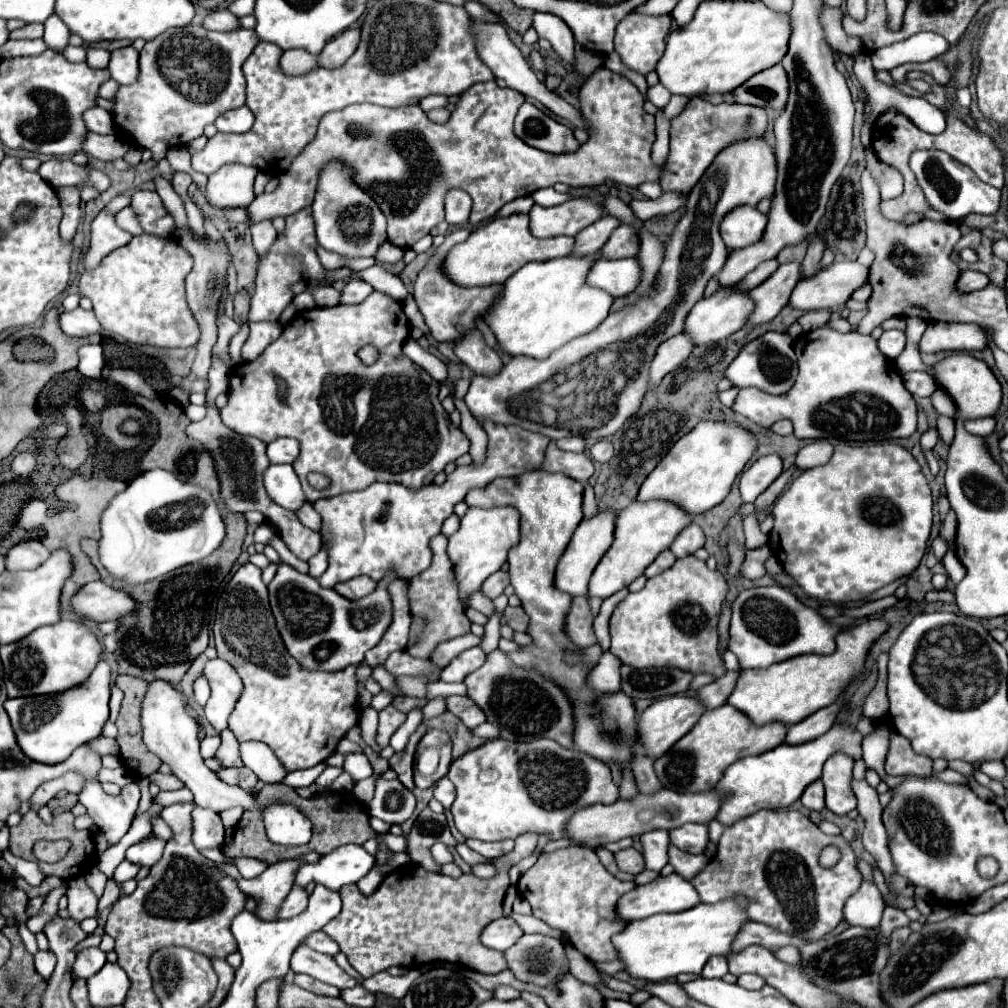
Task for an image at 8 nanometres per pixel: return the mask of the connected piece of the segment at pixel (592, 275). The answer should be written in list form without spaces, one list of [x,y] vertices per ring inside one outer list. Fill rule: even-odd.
[[[621,258],[621,260],[597,260],[589,270],[589,284],[607,290],[611,296],[627,296],[637,290],[641,284],[643,270],[637,258]]]

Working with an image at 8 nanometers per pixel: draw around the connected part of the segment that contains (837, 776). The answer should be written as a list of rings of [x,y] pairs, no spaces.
[[[835,754],[825,762],[821,782],[825,786],[825,802],[831,812],[845,816],[857,808],[857,798],[851,790],[853,778],[853,758],[845,754]]]

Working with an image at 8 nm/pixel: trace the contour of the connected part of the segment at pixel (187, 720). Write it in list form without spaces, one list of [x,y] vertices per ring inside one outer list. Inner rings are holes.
[[[151,680],[141,710],[141,724],[143,724],[143,742],[147,748],[161,758],[163,764],[171,768],[171,772],[191,790],[194,802],[203,808],[213,808],[215,812],[223,812],[233,806],[243,806],[245,810],[255,804],[255,796],[245,792],[239,786],[229,786],[215,772],[211,772],[203,764],[203,756],[199,752],[199,726],[187,714],[185,700],[181,692],[167,680]]]

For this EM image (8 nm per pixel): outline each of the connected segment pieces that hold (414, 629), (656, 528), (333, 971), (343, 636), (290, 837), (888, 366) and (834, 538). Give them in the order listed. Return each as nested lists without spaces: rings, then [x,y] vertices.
[[[437,534],[431,540],[431,550],[433,550],[431,566],[425,572],[417,574],[411,580],[411,586],[409,586],[409,602],[411,602],[413,626],[411,626],[411,636],[409,636],[407,652],[411,656],[415,656],[415,658],[429,658],[433,648],[439,642],[463,636],[471,628],[471,622],[467,620],[465,610],[461,608],[453,562],[447,556],[447,538],[443,534]]]
[[[647,500],[647,502],[633,502],[627,508],[623,508],[617,516],[617,532],[613,546],[605,552],[597,568],[593,570],[593,576],[589,580],[589,596],[609,598],[621,588],[627,588],[637,576],[643,574],[643,570],[663,552],[671,546],[675,536],[693,522],[693,516],[685,512],[681,506],[667,502],[667,500]]]
[[[299,946],[295,952],[293,952],[293,958],[291,958],[291,970],[293,972],[303,972],[303,974],[309,974],[313,976],[315,980],[321,980],[321,982],[327,982],[327,984],[333,984],[337,986],[339,990],[345,990],[345,988],[353,988],[357,984],[355,978],[351,978],[347,972],[343,972],[335,960],[327,954],[321,954],[309,946]]]
[[[279,564],[279,570],[269,584],[269,600],[287,652],[311,672],[337,672],[347,666],[361,664],[365,660],[365,652],[371,650],[385,634],[385,628],[389,628],[391,600],[387,586],[389,580],[395,578],[397,576],[389,574],[379,582],[377,592],[361,600],[347,600],[335,590],[321,588],[309,574],[301,574],[287,564]]]
[[[291,804],[263,808],[267,838],[281,846],[303,846],[311,840],[311,822]]]
[[[829,326],[805,332],[795,342],[799,376],[785,396],[769,396],[757,388],[743,388],[733,410],[755,424],[769,428],[789,418],[797,438],[891,440],[909,438],[917,430],[917,404],[903,386],[895,366],[879,352],[877,340],[867,334],[841,334]]]
[[[863,442],[859,446],[849,446],[849,444],[841,444],[835,448],[833,458],[825,464],[825,466],[817,466],[817,468],[809,468],[803,470],[793,482],[791,486],[777,498],[777,502],[771,506],[771,516],[775,512],[775,528],[769,534],[769,546],[773,550],[773,554],[777,556],[777,560],[783,564],[783,568],[787,570],[789,576],[793,576],[793,580],[803,588],[803,592],[811,598],[817,600],[829,600],[835,604],[841,602],[855,602],[855,600],[863,600],[865,596],[873,594],[875,590],[891,584],[893,580],[911,574],[927,548],[927,538],[931,532],[931,488],[927,484],[927,478],[921,472],[919,462],[899,444],[891,444],[891,442]]]

